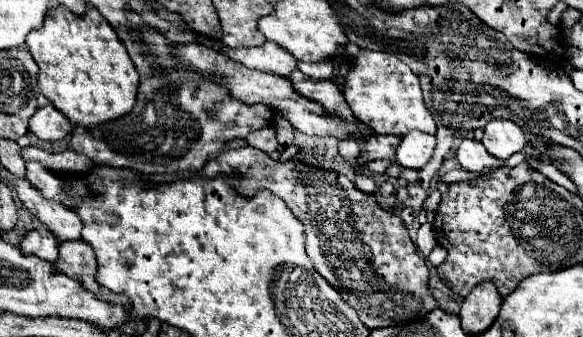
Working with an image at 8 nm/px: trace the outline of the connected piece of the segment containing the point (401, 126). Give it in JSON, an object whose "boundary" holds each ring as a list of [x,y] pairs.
{"boundary":[[[362,48],[360,56],[348,66],[342,94],[354,116],[366,122],[366,126],[370,126],[376,134],[404,136],[412,130],[436,134],[436,124],[424,104],[418,76],[414,76],[410,66],[406,66],[402,60],[398,60],[398,56],[390,52],[374,52]]]}

